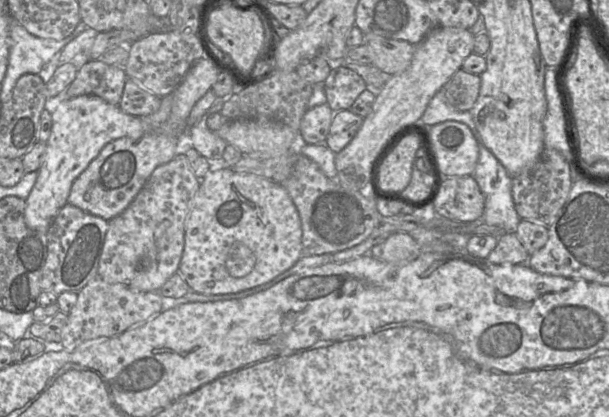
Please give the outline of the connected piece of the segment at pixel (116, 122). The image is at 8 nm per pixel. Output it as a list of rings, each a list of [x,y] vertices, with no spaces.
[[[95,95],[63,100],[52,113],[52,128],[46,142],[37,180],[26,199],[24,220],[32,229],[47,232],[61,208],[68,204],[73,182],[98,156],[102,148],[119,138],[140,139],[149,127],[144,121],[122,111]]]

